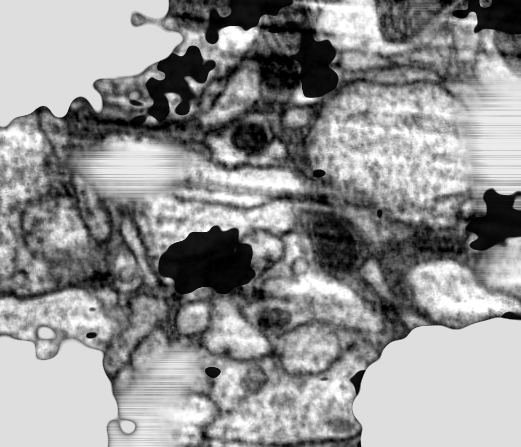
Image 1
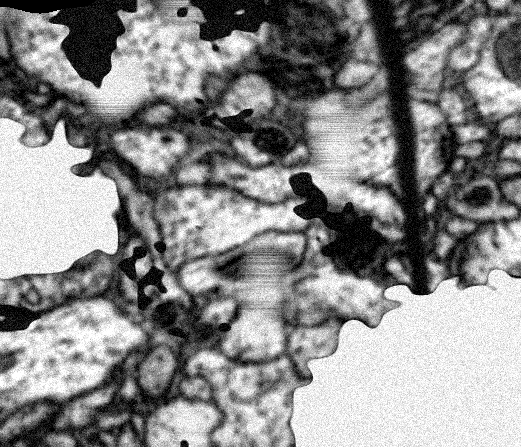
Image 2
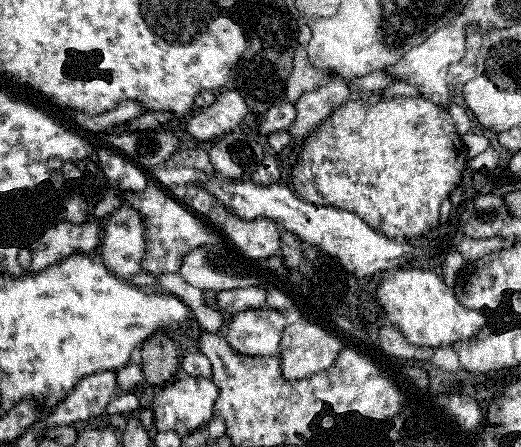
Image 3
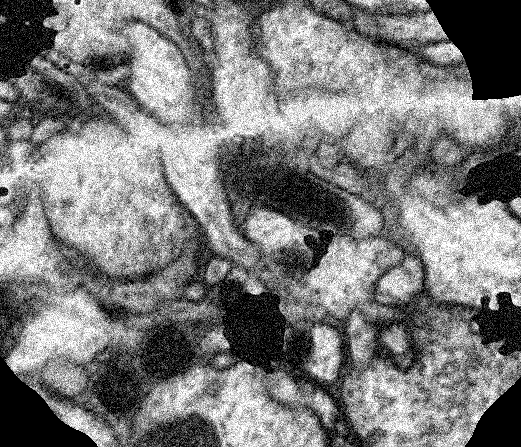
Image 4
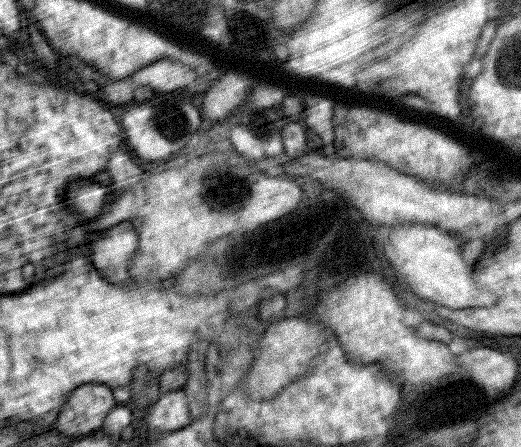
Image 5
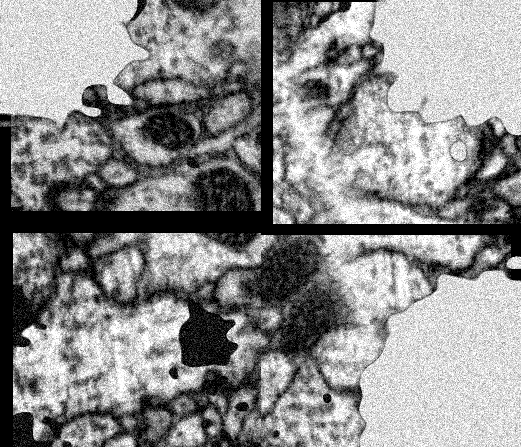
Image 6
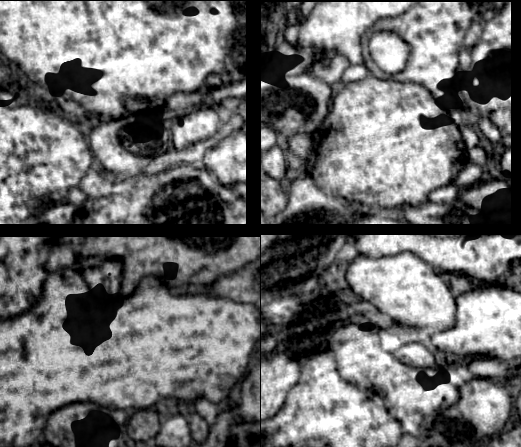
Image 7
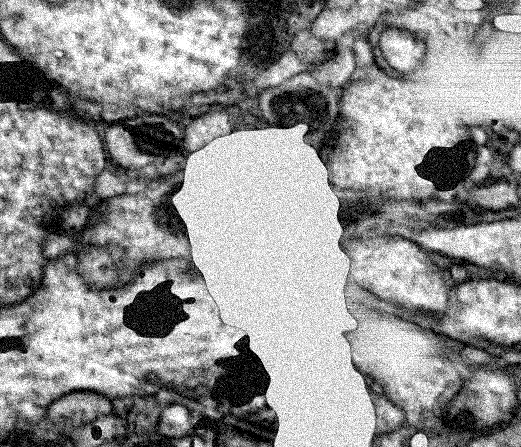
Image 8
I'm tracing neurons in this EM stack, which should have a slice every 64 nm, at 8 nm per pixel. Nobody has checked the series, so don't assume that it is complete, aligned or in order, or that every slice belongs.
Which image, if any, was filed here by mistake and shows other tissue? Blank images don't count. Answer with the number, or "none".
none

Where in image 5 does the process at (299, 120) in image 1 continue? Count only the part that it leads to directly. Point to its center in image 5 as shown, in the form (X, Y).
(292, 107)

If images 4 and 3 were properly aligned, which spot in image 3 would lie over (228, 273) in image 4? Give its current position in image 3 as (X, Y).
(258, 175)

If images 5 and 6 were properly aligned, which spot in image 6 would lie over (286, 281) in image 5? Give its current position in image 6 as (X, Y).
(266, 319)

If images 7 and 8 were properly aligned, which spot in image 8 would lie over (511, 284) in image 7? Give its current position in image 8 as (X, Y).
(511, 273)

